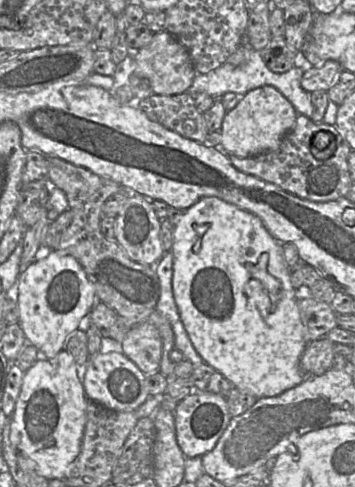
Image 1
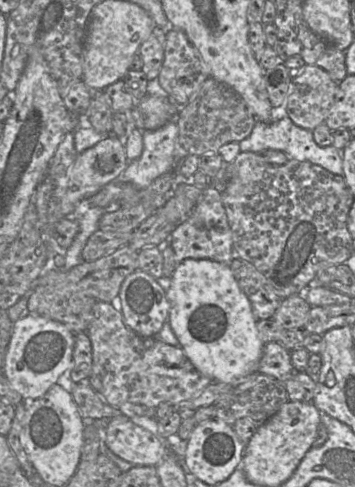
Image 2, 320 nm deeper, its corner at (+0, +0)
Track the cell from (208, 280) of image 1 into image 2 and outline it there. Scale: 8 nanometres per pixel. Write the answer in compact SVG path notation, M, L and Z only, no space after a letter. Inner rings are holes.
M185 259L178 265L176 265L175 270L170 279L163 276L162 278L158 279L158 281L165 289L166 297L169 302L168 322L170 323L170 326L175 336L177 337L180 343L180 347L183 349L186 357L202 375L208 377L213 381L231 384L238 383L239 380L257 372L258 364L262 356L265 344L260 339L259 331L257 328L258 321L255 319L253 315L251 303L247 296L239 288L230 265L209 259Z

